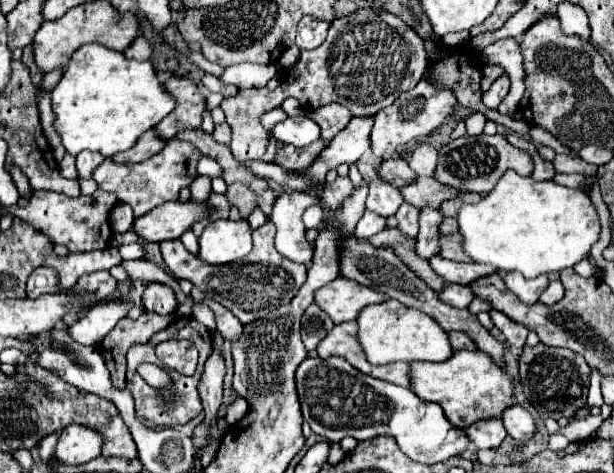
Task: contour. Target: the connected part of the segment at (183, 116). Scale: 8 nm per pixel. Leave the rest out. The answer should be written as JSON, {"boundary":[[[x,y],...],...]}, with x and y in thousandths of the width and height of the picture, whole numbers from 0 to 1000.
{"boundary":[[[277,163],[267,175],[267,188],[287,209],[287,226],[277,243],[270,243],[261,264],[251,268],[251,277],[261,277],[267,294],[283,290],[290,277],[300,273],[319,273],[329,260],[329,235],[332,226],[332,205],[326,201],[322,184],[300,163]]]}

